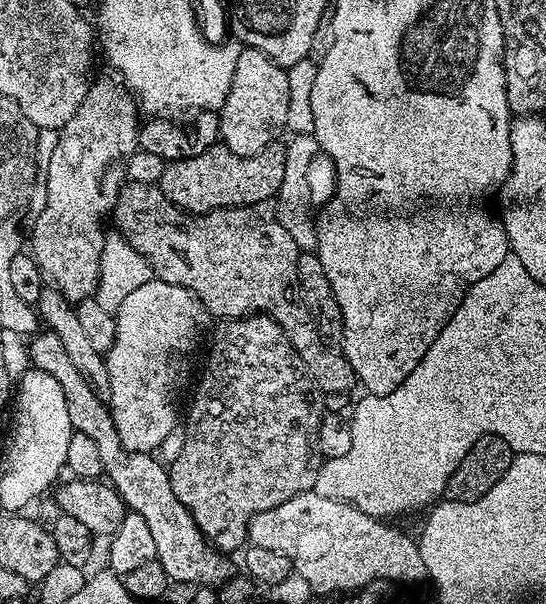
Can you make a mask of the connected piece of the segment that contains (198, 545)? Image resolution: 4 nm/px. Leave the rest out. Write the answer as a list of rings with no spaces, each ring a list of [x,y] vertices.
[[[39,331],[29,342],[30,360],[33,368],[46,371],[60,383],[64,399],[68,403],[68,419],[72,419],[75,432],[83,432],[92,438],[100,451],[103,474],[113,490],[122,497],[127,510],[140,515],[152,530],[156,543],[156,560],[169,575],[171,582],[187,581],[190,587],[221,587],[235,576],[236,569],[227,554],[217,550],[207,541],[198,524],[192,519],[188,507],[176,499],[172,491],[169,468],[150,453],[130,453],[123,447],[116,432],[116,423],[110,414],[109,404],[95,393],[94,388],[76,371],[64,343],[55,333]]]

